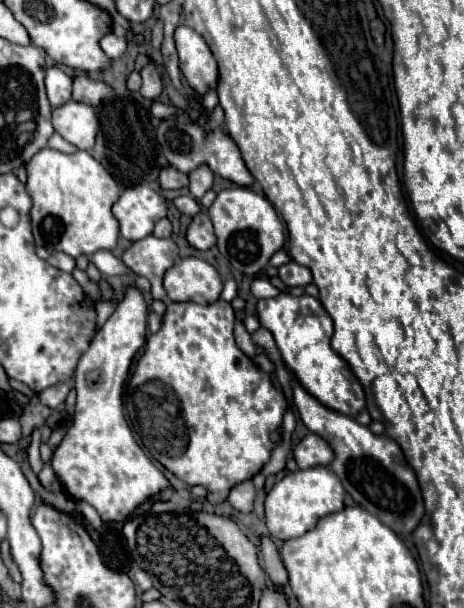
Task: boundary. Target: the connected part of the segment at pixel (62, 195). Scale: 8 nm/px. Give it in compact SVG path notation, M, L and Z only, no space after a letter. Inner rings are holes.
M45 147L25 167L27 167L27 193L33 199L31 221L37 245L43 245L47 251L63 251L71 257L93 255L95 251L113 249L117 245L119 223L113 217L111 207L119 199L119 185L99 161L95 161L87 151L67 155Z

